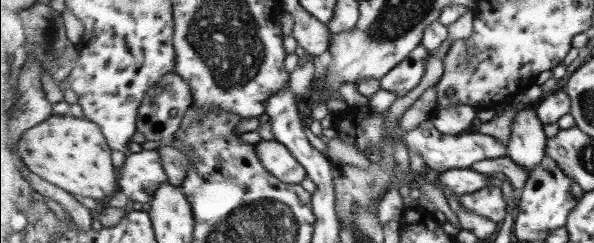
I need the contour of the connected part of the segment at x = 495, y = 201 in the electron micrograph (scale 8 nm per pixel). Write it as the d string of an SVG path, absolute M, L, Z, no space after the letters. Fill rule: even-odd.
M486 187L474 193L458 196L461 206L501 224L506 218L506 200L502 188Z

